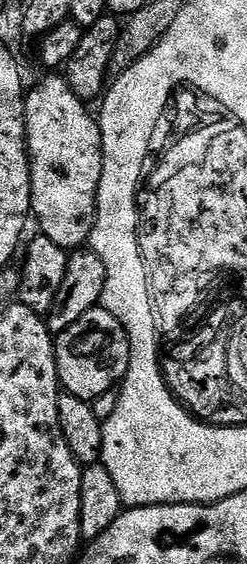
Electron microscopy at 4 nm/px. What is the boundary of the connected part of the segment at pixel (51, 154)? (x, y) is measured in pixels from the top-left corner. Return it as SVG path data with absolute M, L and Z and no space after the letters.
M47 75L40 85L30 86L23 106L31 159L33 221L39 224L42 236L68 251L86 246L91 240L103 170L103 131L87 109L85 102L73 95L63 75Z

